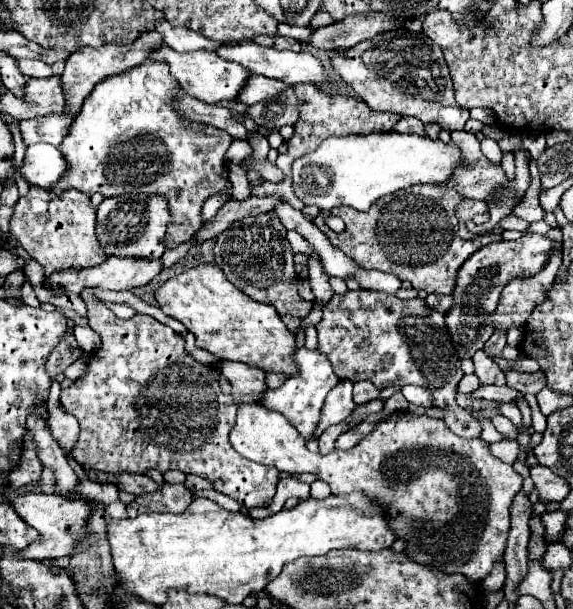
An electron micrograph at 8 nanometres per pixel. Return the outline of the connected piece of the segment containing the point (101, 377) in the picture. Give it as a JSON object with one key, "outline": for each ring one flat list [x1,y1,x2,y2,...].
{"outline":[[83,289,81,291,81,299,85,301,87,309,89,309,89,327,95,329,99,335,101,335,101,347,91,355,89,363,87,363,87,371,85,375,75,381,69,389,63,389,61,393,61,405,67,413,75,415,77,421,79,421,79,427,81,427,81,433,79,433,79,439,73,447,73,455,77,459,77,463,85,465,85,467,93,467,97,471,105,471,105,473,145,473,149,469,157,469,161,473,169,471,169,469,179,469,179,471,185,471,185,473,195,473,195,475,203,475,207,479,211,479,215,483,215,491,227,495,227,497,233,497,235,501,239,501,239,505,247,507,247,509,255,509,255,507,267,507,275,495,275,485,279,481,279,471,273,469,273,467,265,467,265,465,259,465,259,463,253,463,245,457,241,457,239,453,235,453,235,449,229,445,229,431,233,429,235,425,235,415,237,415,237,401,233,399,233,395,225,395,219,387,219,371,215,367,209,367,209,365,203,365,199,361,195,361,187,351,185,351,185,339,183,335,175,333,171,327,159,323,157,319,153,319,151,315,133,315,131,319,119,319,103,301,99,301,95,297,95,289]]}

